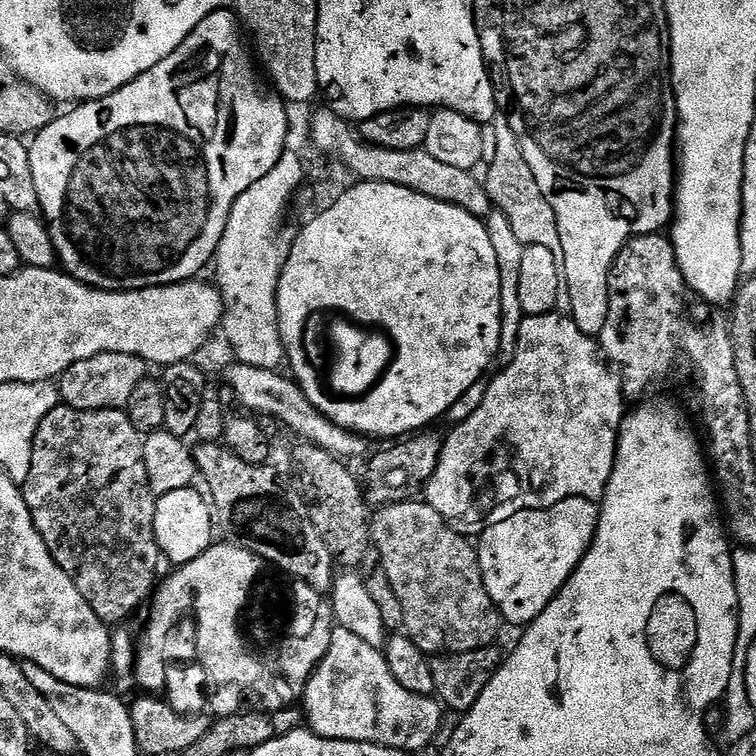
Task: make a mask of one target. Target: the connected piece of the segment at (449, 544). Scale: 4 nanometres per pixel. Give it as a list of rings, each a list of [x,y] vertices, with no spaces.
[[[405,498],[399,503],[377,507],[370,516],[374,552],[380,555],[379,567],[386,573],[394,594],[398,594],[398,602],[402,602],[403,631],[425,654],[469,652],[495,645],[502,621],[500,611],[486,592],[477,545],[454,531],[438,510],[417,500]]]

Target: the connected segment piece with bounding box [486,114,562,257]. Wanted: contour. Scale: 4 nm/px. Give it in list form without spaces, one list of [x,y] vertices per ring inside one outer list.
[[[498,114],[490,122],[490,136],[496,139],[496,145],[491,145],[488,164],[488,180],[486,187],[488,197],[493,205],[510,220],[507,231],[520,246],[533,244],[534,246],[546,246],[556,256],[562,257],[562,238],[558,232],[558,222],[554,214],[554,206],[546,202],[546,194],[542,194],[538,186],[538,178],[534,178],[529,163],[526,162],[526,154],[522,154],[522,146],[518,142],[518,134],[510,126],[508,117]]]

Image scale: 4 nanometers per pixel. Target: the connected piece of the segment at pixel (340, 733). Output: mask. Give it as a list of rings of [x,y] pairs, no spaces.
[[[336,626],[329,649],[302,691],[307,727],[322,738],[366,742],[397,748],[406,754],[420,752],[440,732],[439,699],[411,692],[394,673],[387,655],[369,646],[354,630]]]

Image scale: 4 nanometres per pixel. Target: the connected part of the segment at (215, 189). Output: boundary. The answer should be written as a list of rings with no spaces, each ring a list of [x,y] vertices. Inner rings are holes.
[[[219,8],[202,18],[202,22],[198,22],[198,26],[190,30],[186,42],[182,42],[182,46],[178,46],[174,54],[162,58],[158,66],[150,66],[146,74],[134,78],[129,84],[119,88],[113,96],[85,100],[69,108],[72,109],[65,116],[57,115],[41,132],[31,137],[28,150],[30,172],[34,174],[34,190],[38,190],[39,211],[52,236],[52,247],[58,257],[59,267],[75,280],[92,288],[104,288],[108,292],[138,292],[141,288],[182,284],[185,280],[199,277],[200,271],[207,264],[209,267],[213,263],[216,247],[220,245],[234,202],[243,192],[250,190],[250,186],[254,186],[258,178],[266,178],[266,174],[270,174],[278,158],[289,147],[289,109],[285,101],[270,87],[269,81],[258,71],[257,61],[246,43],[245,33],[235,11],[226,8]]]

